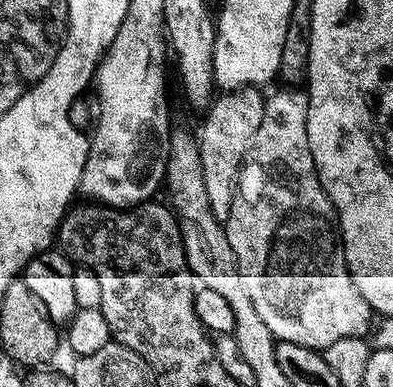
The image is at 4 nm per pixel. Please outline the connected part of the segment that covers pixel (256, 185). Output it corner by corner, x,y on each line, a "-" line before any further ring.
300,89
284,90
288,91
276,91
265,98
262,123
258,133
254,133
254,141
236,179
226,230
242,285
246,285
250,301
254,301
254,309
266,321
266,329
285,343
323,349
342,337
367,336
374,323
374,312
358,293
344,264
336,207
324,192
310,153
310,137
306,133
308,96

